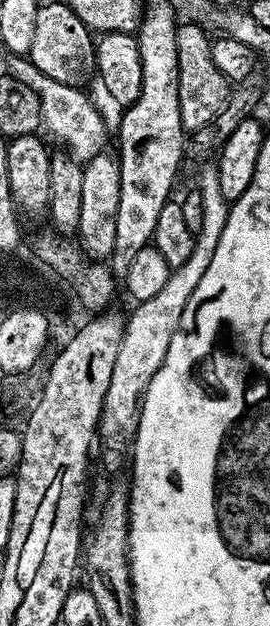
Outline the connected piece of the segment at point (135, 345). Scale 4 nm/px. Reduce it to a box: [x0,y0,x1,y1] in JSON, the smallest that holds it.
[98,165,232,471]

